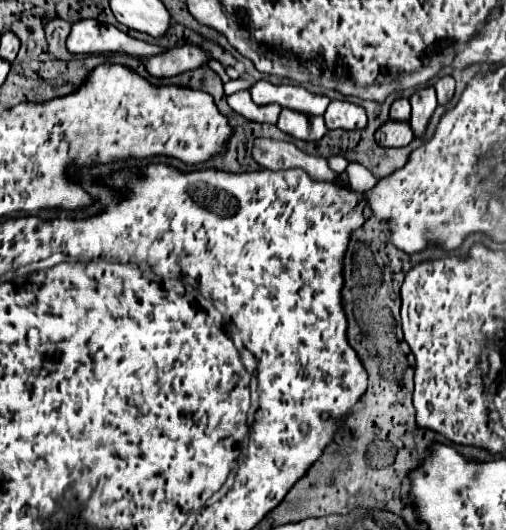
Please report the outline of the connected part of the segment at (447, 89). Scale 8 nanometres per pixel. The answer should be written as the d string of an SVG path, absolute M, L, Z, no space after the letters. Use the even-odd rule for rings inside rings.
M445 75L445 77L439 77L435 81L435 91L437 91L437 101L443 105L447 103L451 97L453 97L453 91L455 91L455 79L451 75Z

